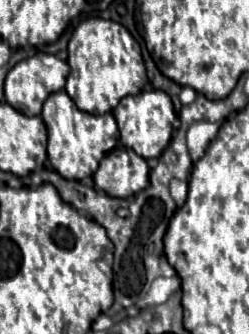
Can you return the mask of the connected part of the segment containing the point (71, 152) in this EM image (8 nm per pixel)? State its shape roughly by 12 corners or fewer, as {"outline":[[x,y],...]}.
{"outline":[[65,91],[43,103],[47,155],[65,179],[95,173],[117,145],[111,113],[85,115]]}

